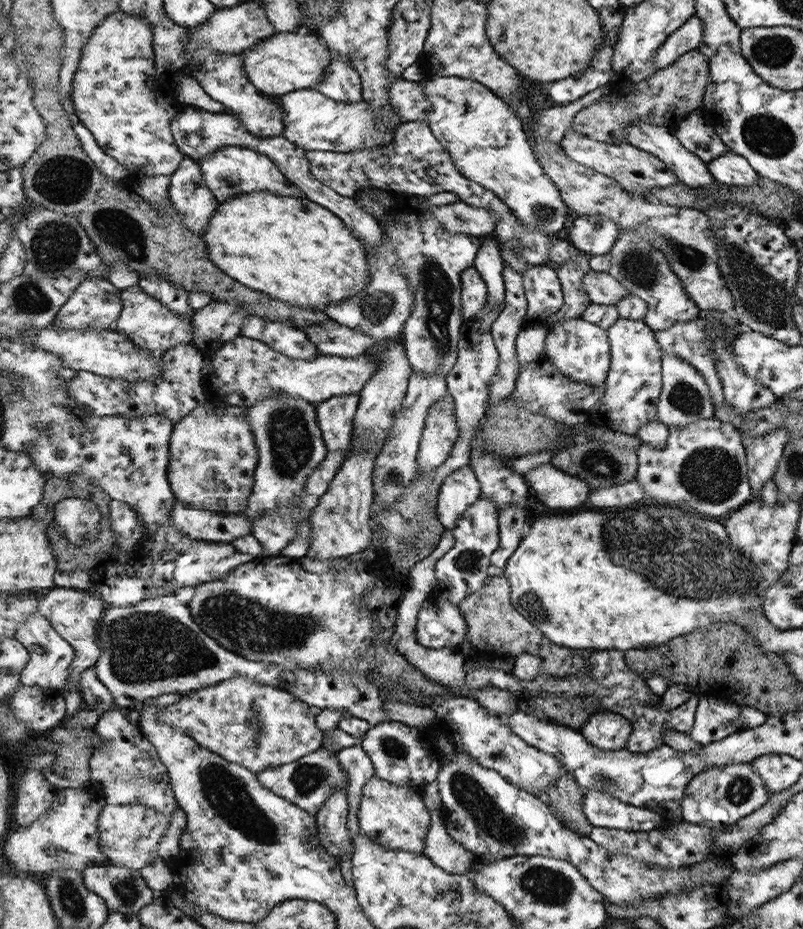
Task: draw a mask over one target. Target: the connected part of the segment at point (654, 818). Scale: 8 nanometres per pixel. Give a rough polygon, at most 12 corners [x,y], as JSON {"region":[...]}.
{"region":[[586,790],[584,812],[598,828],[649,832],[656,812]]}

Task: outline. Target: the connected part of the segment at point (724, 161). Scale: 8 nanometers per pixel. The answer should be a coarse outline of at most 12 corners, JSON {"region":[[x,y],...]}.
{"region":[[732,150],[707,165],[718,183],[752,186],[759,176]]}

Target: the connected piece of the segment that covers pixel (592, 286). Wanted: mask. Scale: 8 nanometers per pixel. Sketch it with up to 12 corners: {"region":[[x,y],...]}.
{"region":[[593,268],[582,279],[594,304],[617,305],[629,290]]}

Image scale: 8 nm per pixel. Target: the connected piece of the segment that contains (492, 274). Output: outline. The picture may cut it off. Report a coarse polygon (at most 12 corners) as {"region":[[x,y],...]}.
{"region":[[482,237],[474,268],[486,283],[495,309],[480,323],[490,332],[505,299],[500,243]]}

